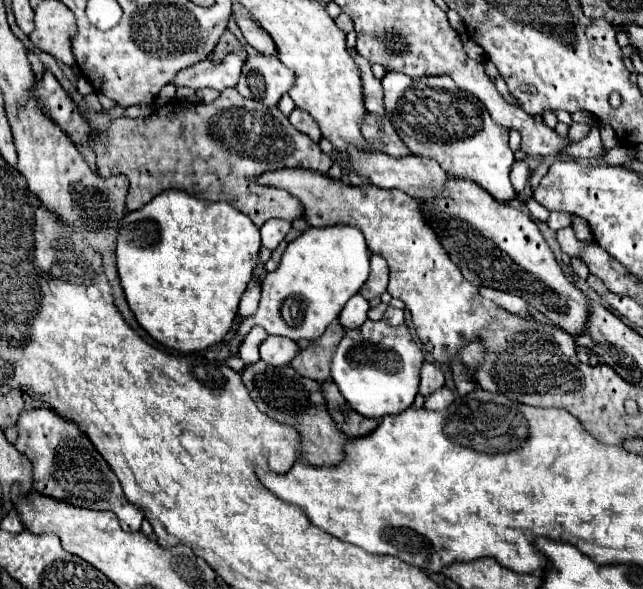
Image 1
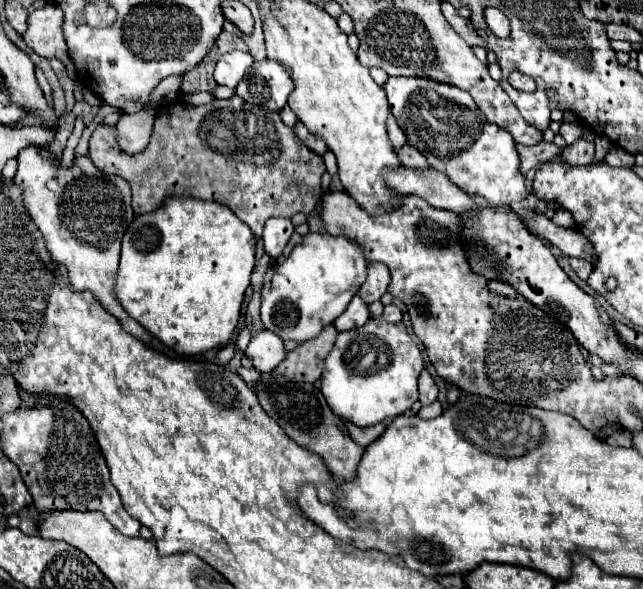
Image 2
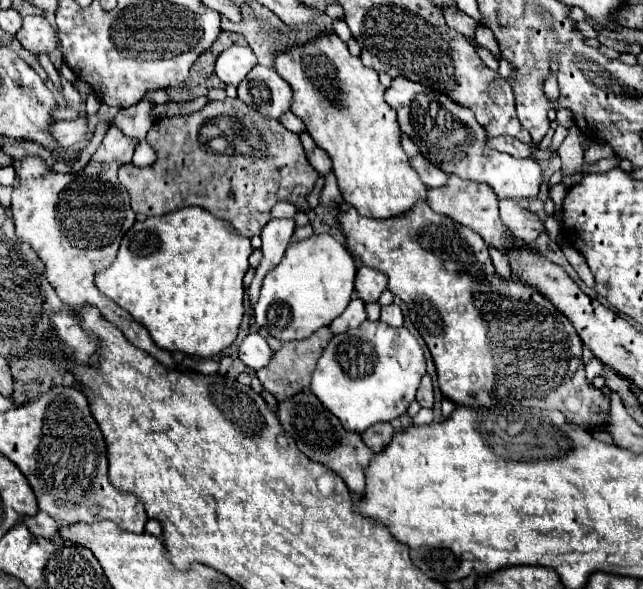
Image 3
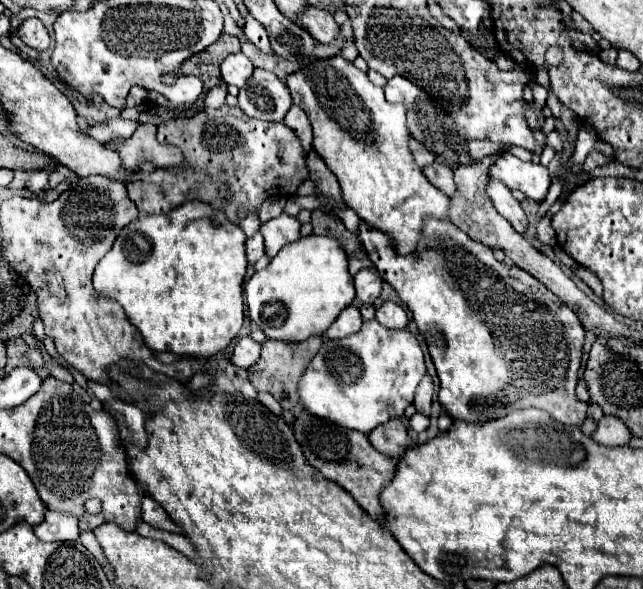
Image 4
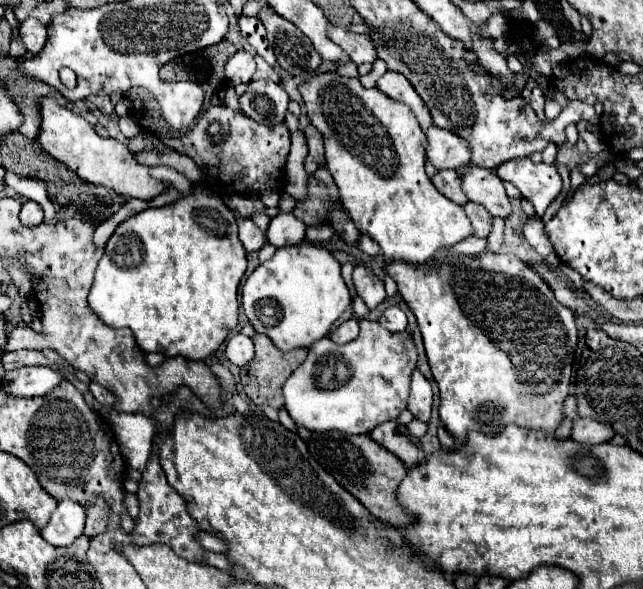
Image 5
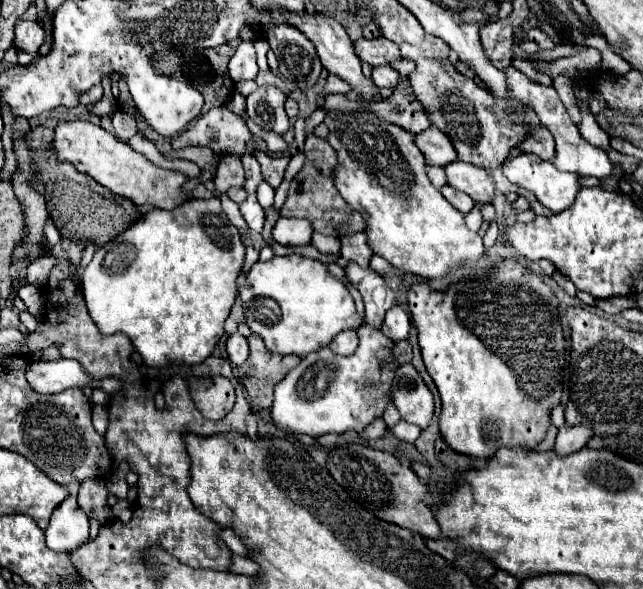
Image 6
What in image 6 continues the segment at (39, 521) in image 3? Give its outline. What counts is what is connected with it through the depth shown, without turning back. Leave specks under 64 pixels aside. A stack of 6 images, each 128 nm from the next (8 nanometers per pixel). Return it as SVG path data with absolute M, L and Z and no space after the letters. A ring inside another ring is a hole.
M68 484L68 498L54 510L52 518L50 518L50 524L46 528L46 546L50 550L56 550L56 552L72 552L76 550L78 546L86 544L88 542L88 516L78 508L76 504L76 494L78 494L78 484Z

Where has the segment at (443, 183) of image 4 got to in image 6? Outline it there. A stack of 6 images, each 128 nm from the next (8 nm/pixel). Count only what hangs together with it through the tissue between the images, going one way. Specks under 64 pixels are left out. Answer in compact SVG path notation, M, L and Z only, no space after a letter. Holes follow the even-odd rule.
M442 186L442 190L440 190L442 194L444 194L444 198L454 206L454 208L458 208L462 214L468 214L470 210L472 210L472 206L474 206L474 202L472 202L472 198L468 196L468 194L464 194L464 192L458 192L458 190L454 190L452 186Z

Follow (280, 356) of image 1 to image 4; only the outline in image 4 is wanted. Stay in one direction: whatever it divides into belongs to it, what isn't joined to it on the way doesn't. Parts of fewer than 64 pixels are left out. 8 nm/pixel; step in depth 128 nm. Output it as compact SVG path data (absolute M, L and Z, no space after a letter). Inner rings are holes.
M244 336L236 342L234 346L234 354L232 354L232 362L240 368L250 368L252 364L258 362L260 358L260 350L262 346L258 342L254 342L250 336Z

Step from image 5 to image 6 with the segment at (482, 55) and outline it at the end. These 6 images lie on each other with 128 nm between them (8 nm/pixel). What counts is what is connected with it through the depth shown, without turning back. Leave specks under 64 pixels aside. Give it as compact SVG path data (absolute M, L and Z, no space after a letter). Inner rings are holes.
M508 66L504 68L504 74L506 74L506 82L508 82L508 92L534 108L534 112L538 114L540 122L552 132L554 140L556 140L556 158L552 160L552 164L562 170L562 172L576 172L580 176L596 176L596 178L606 178L610 172L612 172L612 164L610 164L610 158L608 154L602 150L602 148L596 148L592 146L590 142L586 142L582 138L582 134L578 132L578 128L574 126L574 122L570 120L562 100L558 98L558 92L552 88L552 86L540 86L540 84L534 84L530 82L520 70L516 70L514 66Z

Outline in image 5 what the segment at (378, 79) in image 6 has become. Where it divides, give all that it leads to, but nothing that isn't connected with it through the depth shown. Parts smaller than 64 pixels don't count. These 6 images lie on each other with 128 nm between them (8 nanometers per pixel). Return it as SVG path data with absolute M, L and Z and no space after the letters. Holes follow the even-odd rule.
M386 72L380 80L378 80L378 88L392 100L402 100L406 102L412 112L416 114L422 132L426 132L432 126L432 114L428 110L428 106L424 104L424 100L418 96L418 92L414 90L414 86L398 72Z

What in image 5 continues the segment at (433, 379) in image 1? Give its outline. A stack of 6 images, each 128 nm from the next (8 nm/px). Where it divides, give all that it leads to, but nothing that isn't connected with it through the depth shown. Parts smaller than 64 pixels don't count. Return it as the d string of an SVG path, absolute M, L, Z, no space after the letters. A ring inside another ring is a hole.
M416 370L412 374L412 388L410 388L410 400L408 400L408 410L414 414L414 418L428 422L430 418L430 408L432 408L432 386L430 382Z

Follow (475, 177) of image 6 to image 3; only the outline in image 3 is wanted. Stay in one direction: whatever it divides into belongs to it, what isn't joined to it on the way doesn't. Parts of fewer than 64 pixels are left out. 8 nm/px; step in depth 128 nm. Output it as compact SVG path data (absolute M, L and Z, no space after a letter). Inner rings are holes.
M500 200L500 218L504 222L504 226L520 240L524 240L526 244L534 244L534 240L546 232L542 220L532 214L530 210L522 208L516 200Z

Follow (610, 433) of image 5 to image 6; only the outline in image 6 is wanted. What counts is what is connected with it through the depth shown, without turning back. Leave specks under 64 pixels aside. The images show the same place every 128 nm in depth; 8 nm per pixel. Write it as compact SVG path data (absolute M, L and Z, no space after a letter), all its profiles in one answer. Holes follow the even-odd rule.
M564 424L558 432L558 438L556 438L556 446L554 450L560 454L560 456L566 456L570 452L576 452L576 450L582 450L588 440L592 438L592 430L588 426L570 426L570 424Z

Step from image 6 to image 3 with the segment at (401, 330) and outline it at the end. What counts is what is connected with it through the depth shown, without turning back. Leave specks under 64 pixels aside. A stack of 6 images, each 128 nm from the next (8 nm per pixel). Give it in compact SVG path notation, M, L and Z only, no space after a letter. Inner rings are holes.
M388 304L388 306L382 306L382 316L380 316L382 322L386 322L388 326L402 326L402 310L396 306L396 304Z

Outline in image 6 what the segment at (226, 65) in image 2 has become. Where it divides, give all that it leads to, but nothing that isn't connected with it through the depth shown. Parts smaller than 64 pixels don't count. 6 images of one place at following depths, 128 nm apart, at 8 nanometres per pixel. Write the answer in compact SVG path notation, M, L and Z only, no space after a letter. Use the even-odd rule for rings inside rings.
M240 42L240 46L236 48L234 56L228 62L228 74L234 82L256 78L258 64L256 64L256 50L252 42Z

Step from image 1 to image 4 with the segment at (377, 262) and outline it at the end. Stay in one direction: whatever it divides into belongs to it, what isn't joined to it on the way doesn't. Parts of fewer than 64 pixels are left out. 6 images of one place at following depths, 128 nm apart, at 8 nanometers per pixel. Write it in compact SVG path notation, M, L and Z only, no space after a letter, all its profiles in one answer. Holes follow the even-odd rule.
M362 268L354 276L354 284L356 284L356 298L360 302L372 304L382 292L382 278L372 268Z

